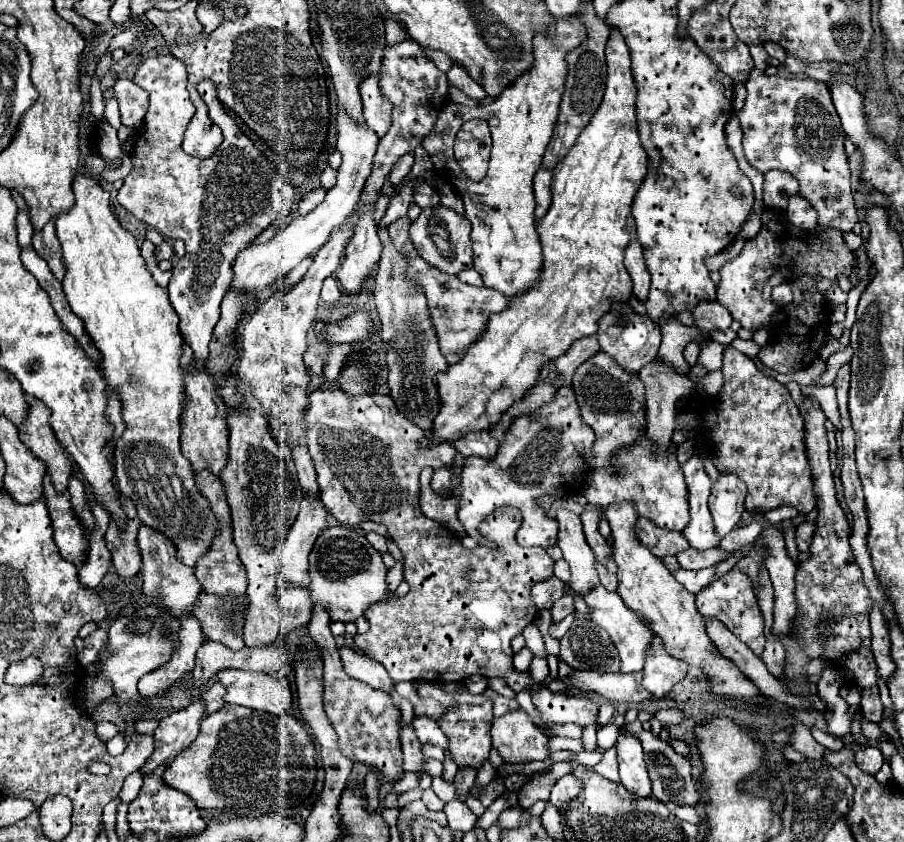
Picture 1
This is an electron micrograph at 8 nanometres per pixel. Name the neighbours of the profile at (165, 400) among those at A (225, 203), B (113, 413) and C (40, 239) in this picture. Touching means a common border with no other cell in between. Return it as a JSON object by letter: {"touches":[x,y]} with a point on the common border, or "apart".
{"A":{"touches":[176,313]},"B":{"touches":[120,413]},"C":{"touches":[61,249]}}

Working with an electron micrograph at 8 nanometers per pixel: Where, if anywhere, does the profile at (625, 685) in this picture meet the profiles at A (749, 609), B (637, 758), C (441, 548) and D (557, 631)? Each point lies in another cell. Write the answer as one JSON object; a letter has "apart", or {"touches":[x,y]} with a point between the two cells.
{"A":"apart","B":"apart","C":{"touches":[583,693]},"D":"apart"}

